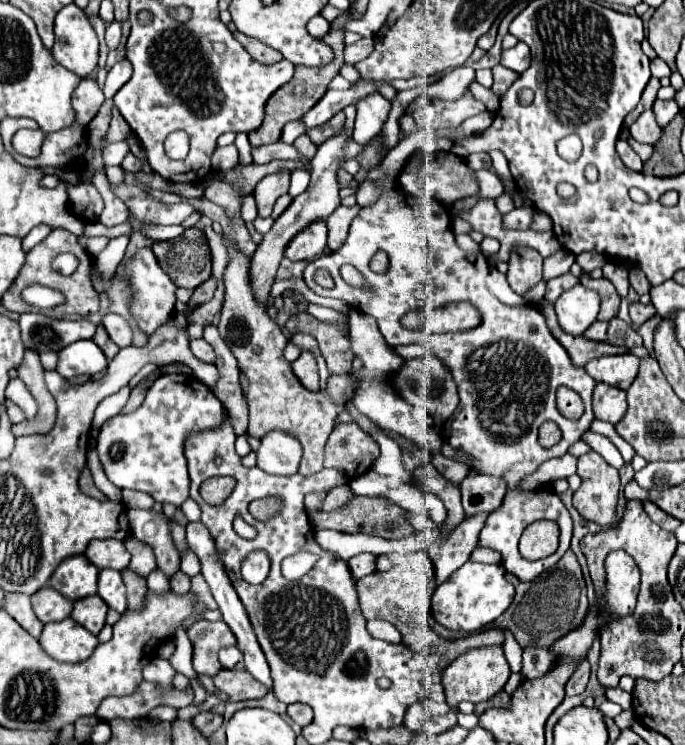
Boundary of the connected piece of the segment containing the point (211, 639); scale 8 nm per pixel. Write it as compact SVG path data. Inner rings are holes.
M198 620L186 630L194 652L192 652L192 664L198 674L214 676L218 670L222 670L218 662L218 650L224 646L234 646L236 638L232 630L226 626L226 622L208 622Z

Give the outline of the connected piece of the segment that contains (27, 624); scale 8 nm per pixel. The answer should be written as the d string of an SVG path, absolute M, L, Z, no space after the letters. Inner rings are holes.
M6 594L4 610L10 612L10 616L12 616L24 630L28 630L34 638L40 636L44 624L38 622L36 614L32 612L30 596L26 596L26 594Z

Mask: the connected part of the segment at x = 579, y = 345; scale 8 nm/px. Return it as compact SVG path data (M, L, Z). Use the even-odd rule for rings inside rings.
M542 298L536 308L544 314L546 318L546 326L550 328L550 332L554 334L554 338L566 348L566 352L570 354L574 366L586 366L590 360L600 358L600 356L612 356L612 354L626 354L630 352L626 346L612 346L608 342L594 342L594 340L586 340L584 336L572 336L566 334L556 320L554 308L550 302L546 302L546 298Z

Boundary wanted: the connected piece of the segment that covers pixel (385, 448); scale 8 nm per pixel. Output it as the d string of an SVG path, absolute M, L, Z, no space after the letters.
M352 400L348 402L348 412L352 414L354 422L356 422L362 430L366 430L368 434L372 434L372 438L378 442L378 446L380 446L380 450L382 450L382 452L380 452L380 458L374 462L372 470L378 472L378 474L386 474L386 476L404 476L408 482L412 482L412 476L406 474L406 470L400 466L400 454L402 454L402 452L400 452L398 442L392 440L392 438L388 438L386 434L382 434L380 426L376 426L374 422L370 422L370 418L366 418L364 414L358 414L358 410L354 408Z

